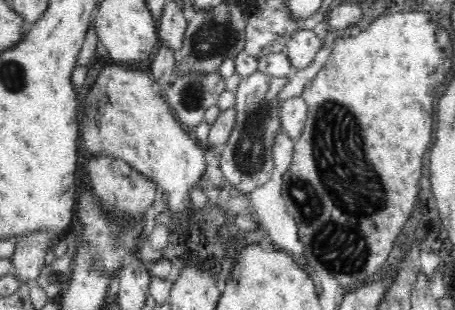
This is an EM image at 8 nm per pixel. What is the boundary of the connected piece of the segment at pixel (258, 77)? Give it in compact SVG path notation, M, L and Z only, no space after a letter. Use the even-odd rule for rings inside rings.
M260 70L249 76L241 77L235 92L235 105L238 108L238 118L228 141L223 146L219 166L224 177L236 185L240 181L256 181L256 177L270 179L270 165L273 157L272 144L275 131L280 127L280 89L288 83L288 77L272 77ZM254 157L254 159L246 159Z

